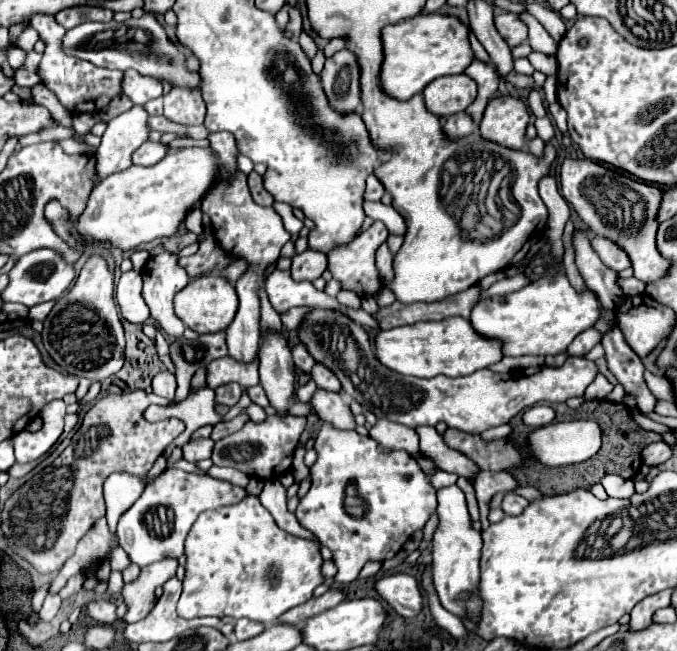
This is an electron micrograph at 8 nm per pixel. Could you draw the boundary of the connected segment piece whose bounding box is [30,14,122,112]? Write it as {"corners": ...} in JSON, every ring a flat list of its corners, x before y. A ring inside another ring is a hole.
{"corners":[[34,14,34,20,30,22,34,30,38,30,40,38,46,42,44,58,40,62,38,74,44,78,44,84,58,96,58,100,70,110,70,112,100,112,108,102,122,92,122,72,120,70,108,70,108,68,98,68,92,66,90,62,70,58,62,52,62,36,64,28,58,26,54,16,46,14]]}

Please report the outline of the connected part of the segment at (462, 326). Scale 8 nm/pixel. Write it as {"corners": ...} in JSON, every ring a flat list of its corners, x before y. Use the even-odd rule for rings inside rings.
{"corners":[[452,316,442,322,418,322,402,328,392,328,376,334,376,356,378,360,398,374,434,378,434,376,468,376,476,370,488,368,504,358,502,342,482,338,474,332,470,320]]}

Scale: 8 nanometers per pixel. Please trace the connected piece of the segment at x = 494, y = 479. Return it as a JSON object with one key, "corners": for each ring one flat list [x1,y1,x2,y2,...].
{"corners":[[480,472,474,482,476,488,476,498,478,498,478,508,480,508,480,522,482,528,488,528,488,512,490,512,490,500,498,492,512,492,520,488,516,478,508,472]]}

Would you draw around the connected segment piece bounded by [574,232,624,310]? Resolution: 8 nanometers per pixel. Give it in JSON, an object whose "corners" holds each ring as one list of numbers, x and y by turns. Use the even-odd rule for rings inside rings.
{"corners":[[584,232,574,234,574,250,576,250,576,264,580,276,598,294,604,308,616,310,624,298,624,292,618,286,618,272,602,264,602,260,592,250]]}

